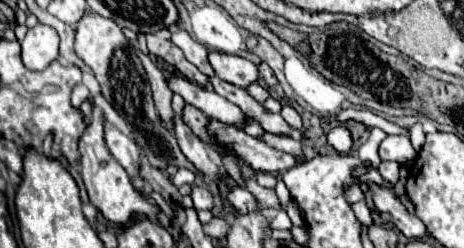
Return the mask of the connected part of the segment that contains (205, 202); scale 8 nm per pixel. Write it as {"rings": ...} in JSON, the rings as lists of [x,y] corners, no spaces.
{"rings":[[[193,186],[191,198],[193,198],[193,204],[197,210],[211,210],[213,208],[213,194],[207,188]]]}

